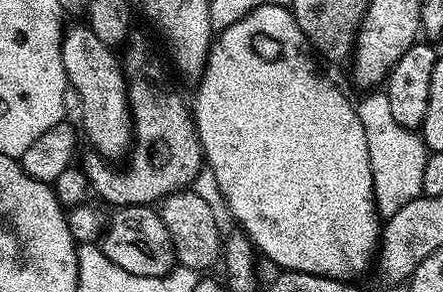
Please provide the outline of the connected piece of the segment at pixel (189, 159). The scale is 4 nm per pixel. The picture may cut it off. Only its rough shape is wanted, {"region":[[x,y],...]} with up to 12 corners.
{"region":[[123,46],[133,141],[122,170],[79,162],[113,208],[160,203],[203,170],[166,63]]}

